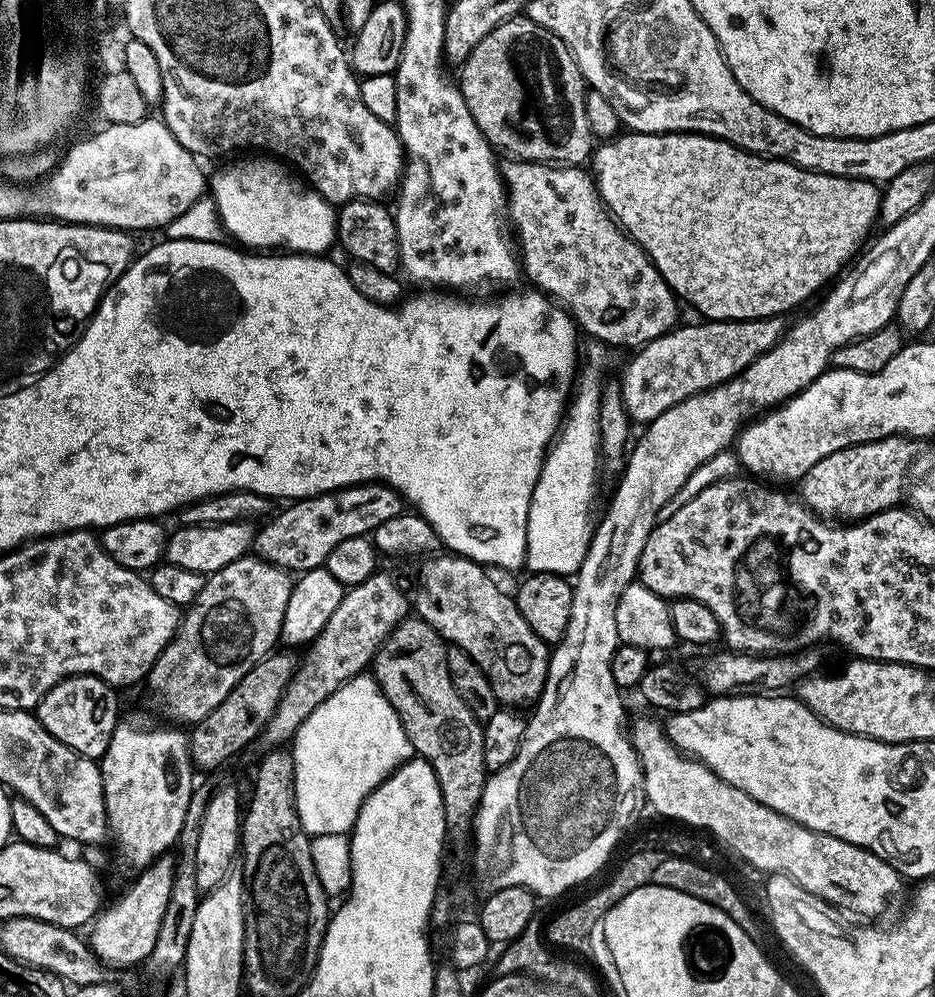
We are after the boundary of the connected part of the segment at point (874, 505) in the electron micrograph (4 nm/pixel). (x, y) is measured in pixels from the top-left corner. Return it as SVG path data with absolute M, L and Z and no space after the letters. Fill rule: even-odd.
M887 436L838 450L806 470L798 482L799 499L815 515L832 522L855 522L897 507L900 495L906 492L904 479L916 460L916 444L915 439L906 436Z

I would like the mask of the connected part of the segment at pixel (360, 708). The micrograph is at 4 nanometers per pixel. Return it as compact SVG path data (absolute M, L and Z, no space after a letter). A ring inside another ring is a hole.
M361 674L350 678L328 698L297 730L290 744L294 762L294 790L300 825L308 837L322 834L351 833L358 818L358 810L390 773L413 759L412 743L390 702L382 694L376 677Z

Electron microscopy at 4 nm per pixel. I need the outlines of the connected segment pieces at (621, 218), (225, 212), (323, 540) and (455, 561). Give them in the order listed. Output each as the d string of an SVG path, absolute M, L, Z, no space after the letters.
M628 130L615 138L605 139L601 144L604 145L601 148L599 145L590 157L590 165L592 164L590 172L594 177L596 190L604 201L605 209L621 229L631 236L632 241L648 255L649 260L660 271L662 278L677 297L683 303L685 300L690 307L697 308L702 314L701 317L710 320L753 320L788 314L791 308L798 307L803 300L810 299L820 287L823 289L825 285L835 281L841 275L845 265L857 255L856 247L860 243L863 245L869 239L868 231L871 230L872 223L874 225L877 223L880 215L882 192L870 180L851 180L821 172L807 172L804 168L789 164L786 160L773 160L745 152L743 148L729 144L726 140L718 140L715 136L705 136L699 132Z
M252 154L249 160L236 160L221 172L211 173L210 198L216 203L223 231L233 236L237 245L248 250L283 250L288 254L318 256L337 243L337 209L315 188L309 186L287 163L268 154Z
M352 484L337 492L305 496L289 503L276 517L273 515L254 536L254 552L261 560L276 564L292 574L308 572L327 565L330 550L346 538L368 536L382 522L398 518L406 511L406 501L388 484Z
M440 555L421 563L425 563L420 568L424 580L416 584L415 615L425 620L451 647L460 648L474 658L478 670L492 683L501 705L535 705L544 692L549 645L526 626L526 618L518 614L515 599L488 577L489 569L485 565L475 564L465 556Z

